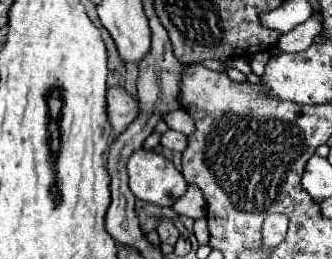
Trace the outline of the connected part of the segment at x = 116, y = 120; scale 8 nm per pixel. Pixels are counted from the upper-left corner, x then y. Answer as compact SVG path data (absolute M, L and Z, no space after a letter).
M108 88L106 114L112 130L112 138L118 138L122 130L138 116L138 102L124 88Z

